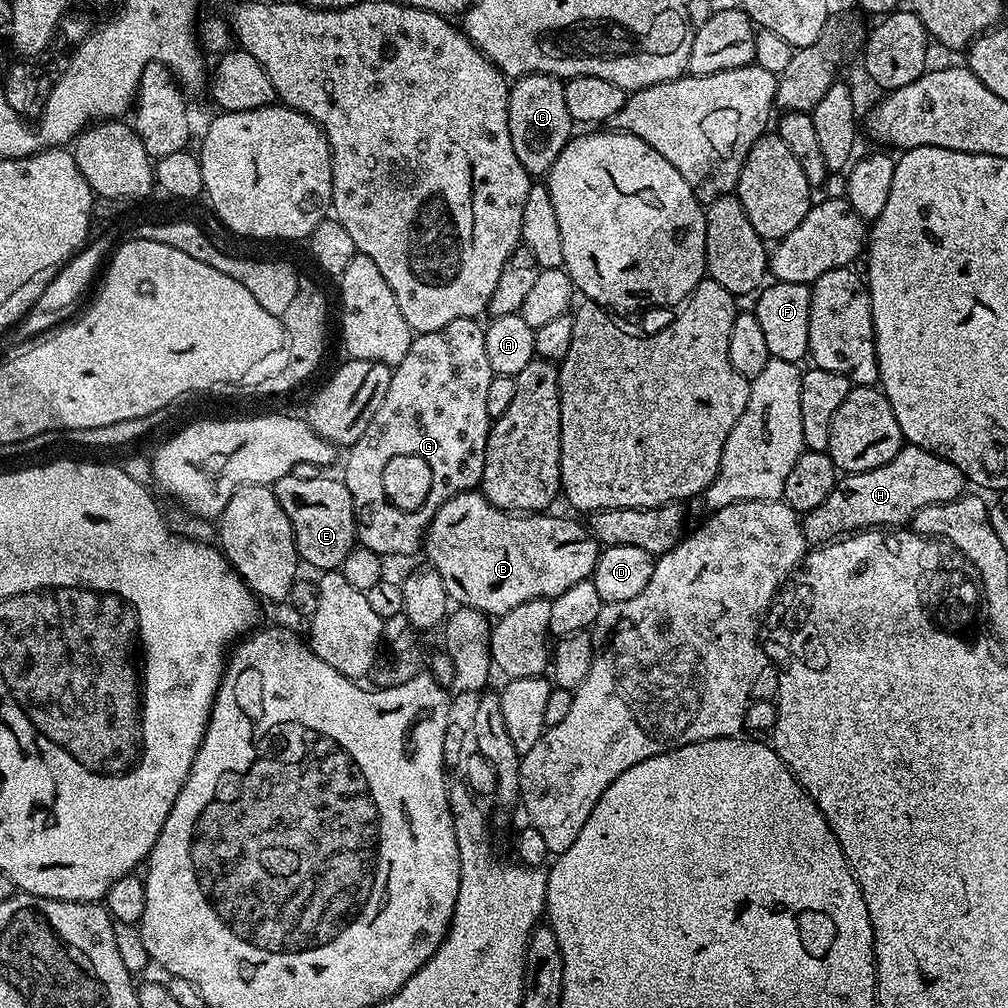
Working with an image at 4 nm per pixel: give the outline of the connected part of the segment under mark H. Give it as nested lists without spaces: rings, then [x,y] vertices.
[[[905,443],[900,453],[886,466],[878,466],[865,472],[849,472],[836,481],[830,498],[814,510],[803,513],[804,539],[809,545],[819,546],[865,528],[904,526],[915,521],[924,507],[948,503],[965,495],[966,481],[962,470],[930,450]]]

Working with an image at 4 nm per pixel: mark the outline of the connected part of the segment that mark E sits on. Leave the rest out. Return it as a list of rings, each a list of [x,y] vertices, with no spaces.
[[[328,474],[318,478],[283,476],[271,485],[271,489],[278,498],[278,506],[282,506],[286,518],[290,518],[290,526],[296,535],[297,557],[315,570],[339,569],[346,554],[358,544],[354,506],[343,479],[331,480]]]

